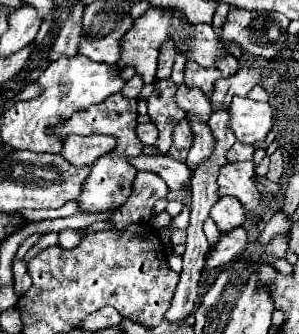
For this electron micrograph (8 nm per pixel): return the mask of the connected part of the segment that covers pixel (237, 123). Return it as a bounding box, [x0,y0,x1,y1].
[228,96,272,144]

